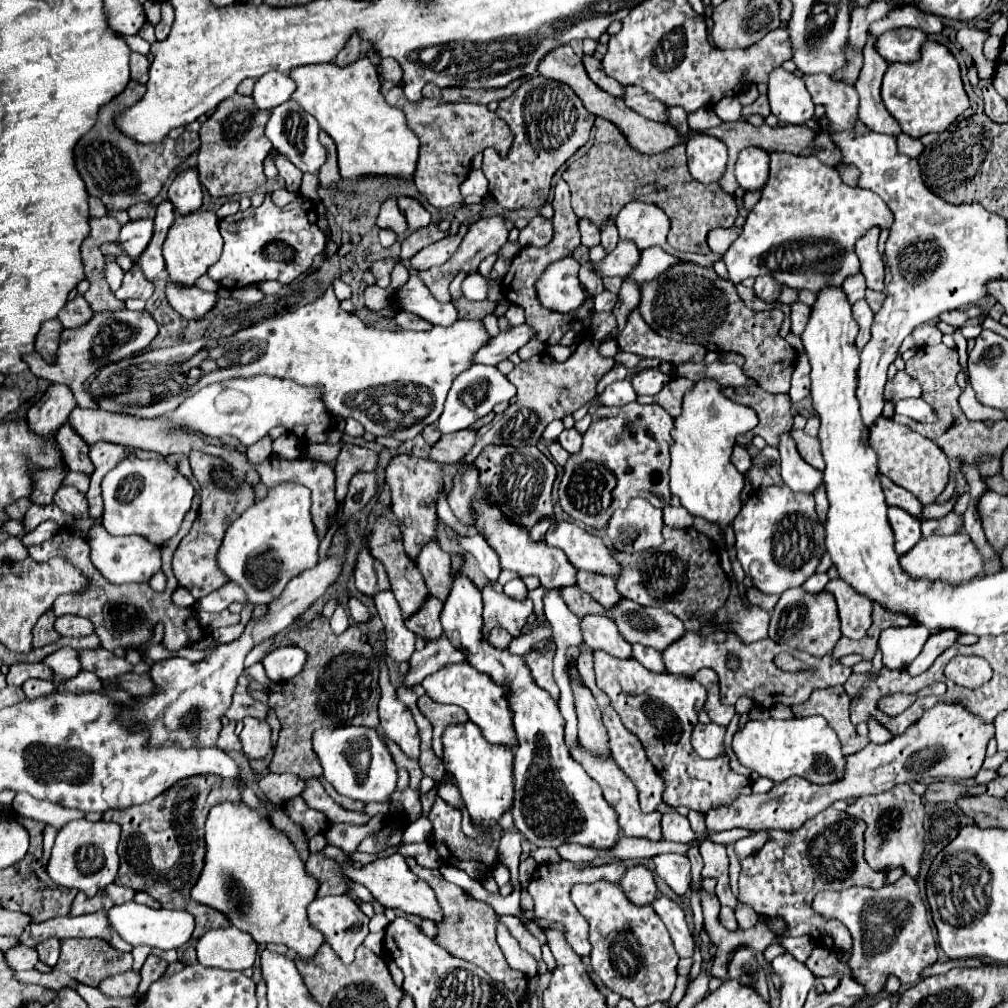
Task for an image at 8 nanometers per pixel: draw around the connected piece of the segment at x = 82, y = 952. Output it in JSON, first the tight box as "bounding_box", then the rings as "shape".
{"bounding_box":[51,939,133,991],"shape":[[[63,939],[61,941],[61,955],[59,955],[59,985],[51,985],[51,989],[57,991],[61,987],[75,987],[75,981],[97,987],[97,983],[101,979],[125,973],[125,971],[131,969],[131,965],[133,965],[133,955],[131,953],[121,953],[102,939]]]}

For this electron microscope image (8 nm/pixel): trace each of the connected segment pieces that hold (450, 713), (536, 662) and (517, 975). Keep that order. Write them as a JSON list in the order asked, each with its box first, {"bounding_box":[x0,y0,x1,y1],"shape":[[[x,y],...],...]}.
[{"bounding_box":[417,695,468,753],"shape":[[[423,695],[419,697],[417,701],[417,707],[419,711],[431,721],[433,725],[433,751],[435,753],[441,753],[441,733],[443,733],[443,727],[447,727],[449,723],[465,723],[468,716],[464,709],[457,705],[446,705],[441,703],[435,703],[431,697]]]},{"bounding_box":[523,641,559,701],"shape":[[[549,641],[545,649],[529,649],[529,653],[523,655],[535,683],[549,691],[555,701],[559,701],[559,687],[553,679],[553,657],[555,657],[555,643]]]},{"bounding_box":[405,857,529,1001],"shape":[[[405,857],[405,863],[411,867],[411,871],[425,879],[429,883],[429,887],[435,891],[435,897],[439,901],[439,907],[441,907],[441,913],[443,913],[443,919],[439,923],[435,923],[437,927],[437,937],[435,937],[435,943],[439,943],[443,949],[447,949],[451,955],[455,957],[461,957],[461,959],[467,959],[471,961],[473,965],[481,967],[491,979],[497,979],[497,981],[503,981],[505,987],[509,987],[509,991],[513,991],[513,995],[523,1001],[525,995],[529,993],[529,979],[525,973],[521,971],[515,971],[513,967],[509,967],[509,963],[505,961],[497,941],[495,941],[495,929],[497,929],[497,913],[493,911],[493,907],[489,907],[487,903],[483,901],[477,901],[473,899],[467,891],[463,891],[461,887],[449,883],[441,873],[439,869],[427,869],[427,867],[421,867],[413,857]]]}]

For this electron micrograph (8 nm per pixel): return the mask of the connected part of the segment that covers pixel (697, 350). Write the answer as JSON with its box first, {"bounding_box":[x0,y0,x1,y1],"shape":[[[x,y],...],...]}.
{"bounding_box":[619,309,705,363],"shape":[[[637,309],[631,313],[627,327],[625,327],[625,339],[619,339],[621,351],[631,351],[643,357],[669,361],[669,363],[701,363],[705,355],[705,347],[689,345],[689,343],[677,343],[671,339],[661,339],[649,325],[637,315]]]}

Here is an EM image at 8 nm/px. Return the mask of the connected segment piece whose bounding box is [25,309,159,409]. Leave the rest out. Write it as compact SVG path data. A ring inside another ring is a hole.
M129 309L95 311L93 317L87 323L83 323L81 327L65 329L61 333L59 351L57 351L57 365L45 363L37 353L25 357L25 361L29 363L29 369L35 377L43 377L51 383L69 385L71 391L75 393L79 407L95 409L97 403L89 397L87 391L83 391L85 379L91 377L93 373L97 373L97 369L101 369L113 361L131 357L131 355L143 351L145 347L149 347L149 343L157 335L157 331L159 331L159 327L157 327L155 319L151 317L151 313L147 313L147 311L129 311Z

